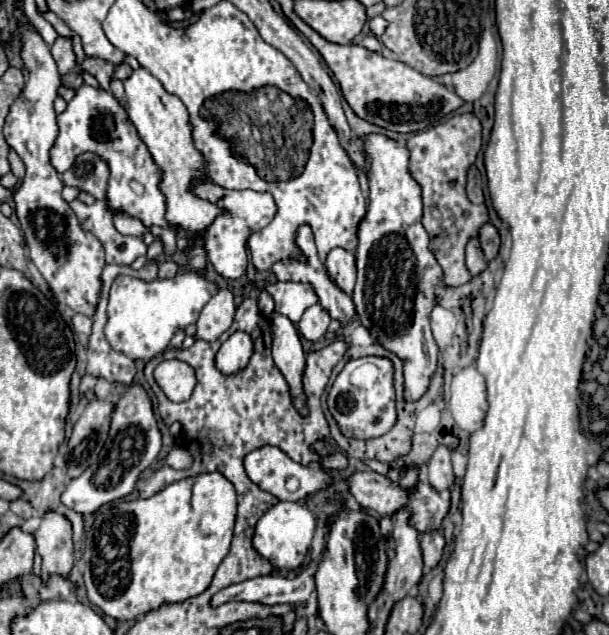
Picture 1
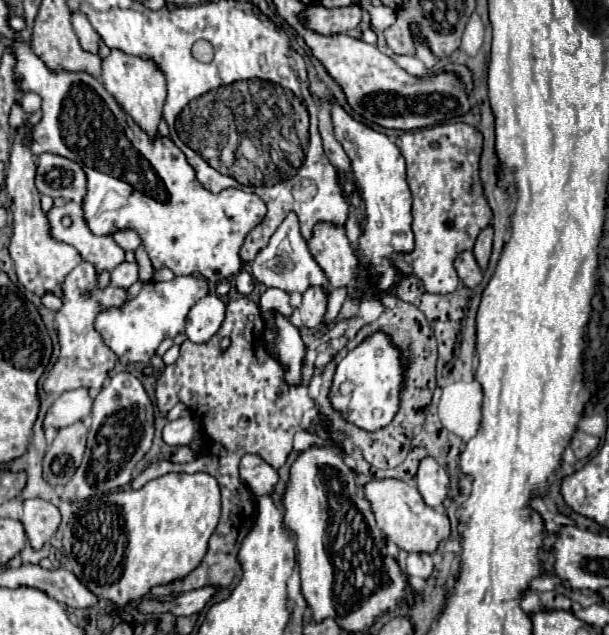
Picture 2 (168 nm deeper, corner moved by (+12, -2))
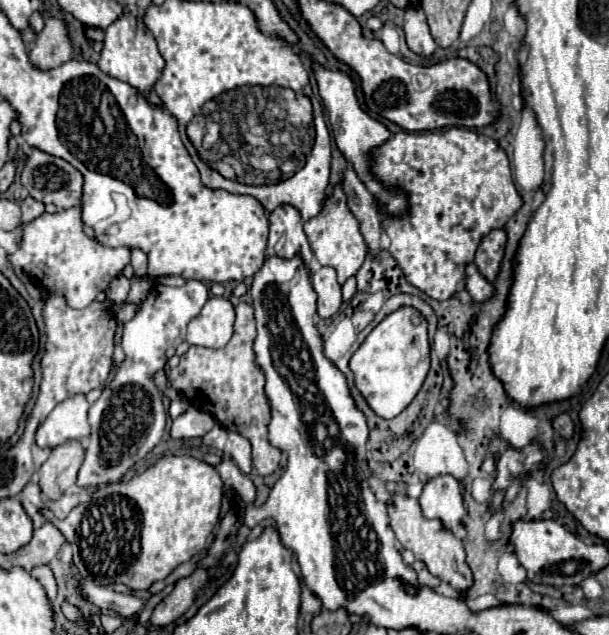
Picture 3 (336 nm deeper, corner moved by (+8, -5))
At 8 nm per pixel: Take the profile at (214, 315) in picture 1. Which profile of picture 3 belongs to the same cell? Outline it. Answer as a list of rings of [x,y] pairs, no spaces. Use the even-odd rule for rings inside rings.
[[[210,297],[200,315],[188,323],[186,341],[212,349],[224,347],[232,337],[232,323],[234,305],[224,297]]]

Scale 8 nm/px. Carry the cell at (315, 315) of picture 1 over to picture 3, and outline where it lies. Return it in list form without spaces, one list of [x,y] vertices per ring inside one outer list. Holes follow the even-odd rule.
[[[320,267],[312,273],[312,285],[318,293],[318,315],[330,319],[342,305],[342,287],[336,281],[334,267]]]

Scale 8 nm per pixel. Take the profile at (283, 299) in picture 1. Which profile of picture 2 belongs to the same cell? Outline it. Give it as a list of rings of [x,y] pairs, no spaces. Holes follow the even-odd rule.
[[[268,288],[260,298],[260,310],[266,320],[274,318],[276,314],[290,318],[294,312],[294,306],[290,304],[290,294],[280,288]]]

